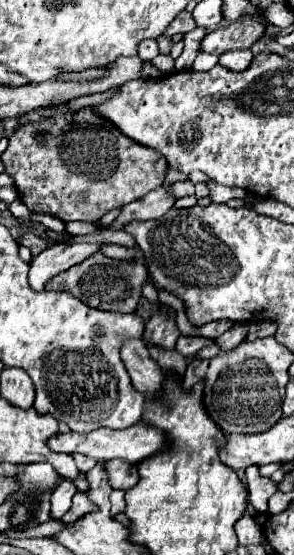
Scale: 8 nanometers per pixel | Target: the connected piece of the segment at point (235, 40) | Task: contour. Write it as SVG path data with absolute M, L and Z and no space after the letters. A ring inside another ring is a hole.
M240 20L228 26L220 26L214 32L208 32L202 40L200 50L208 54L224 54L236 48L250 48L262 34L266 26L256 20Z

